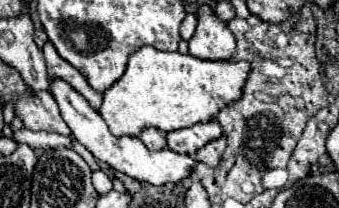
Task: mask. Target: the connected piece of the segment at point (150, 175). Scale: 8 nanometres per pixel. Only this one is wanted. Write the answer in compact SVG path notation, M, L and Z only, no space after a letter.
M49 79L51 83L51 95L55 97L59 109L61 109L61 117L63 121L69 125L71 135L93 153L95 159L107 163L111 169L115 169L117 173L129 175L137 181L143 183L151 183L151 185L169 185L169 183L181 183L183 179L189 177L191 169L195 167L195 161L187 155L179 155L173 153L171 149L161 149L161 151L151 151L147 149L137 137L115 137L111 135L107 123L103 123L103 117L99 115L99 111L95 111L87 99L83 99L83 95L79 95L67 81L63 79Z

